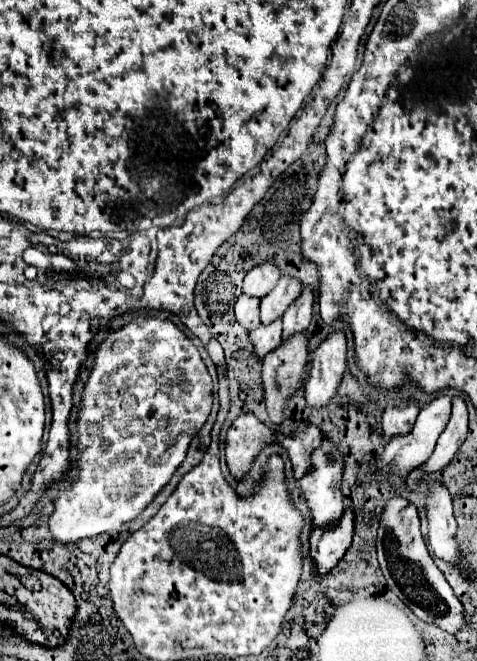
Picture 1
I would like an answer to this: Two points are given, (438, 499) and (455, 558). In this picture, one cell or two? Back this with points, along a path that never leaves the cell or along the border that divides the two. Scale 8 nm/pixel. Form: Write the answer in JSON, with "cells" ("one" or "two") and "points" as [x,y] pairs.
{"cells":"one","points":[[451,554]]}

